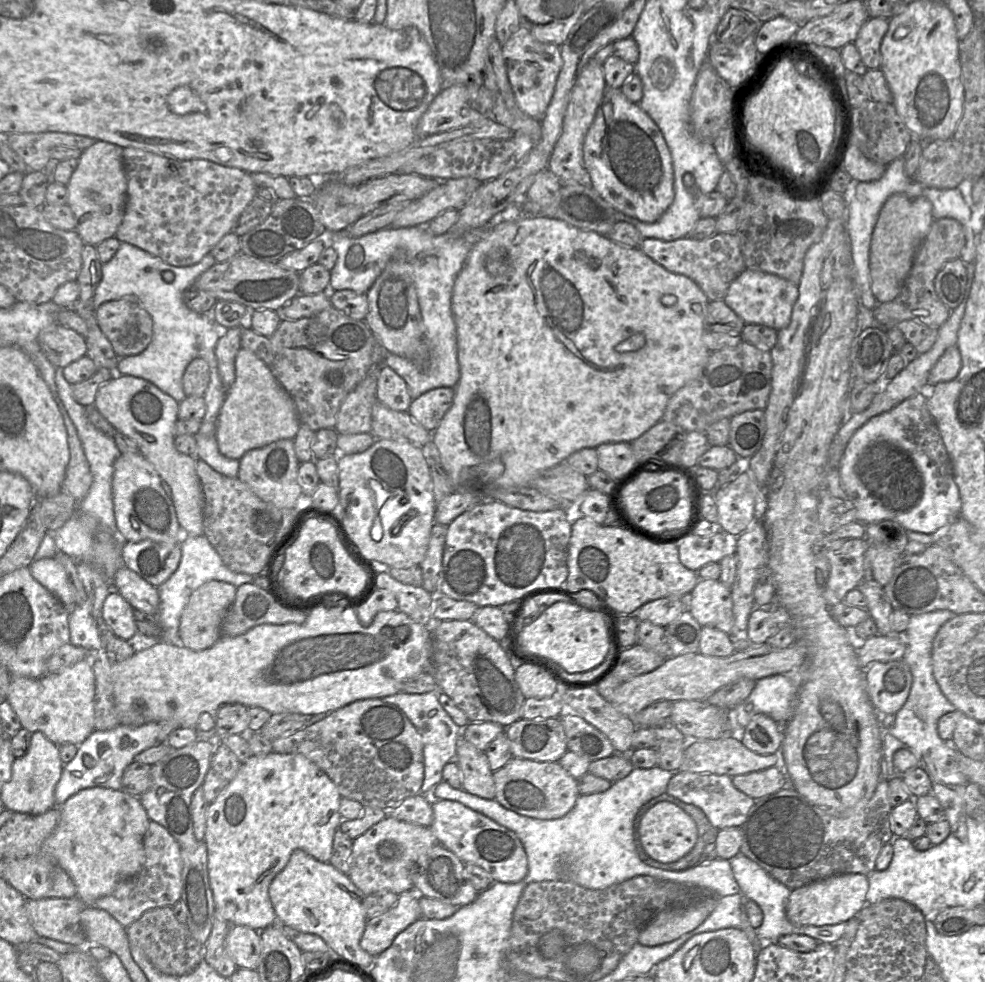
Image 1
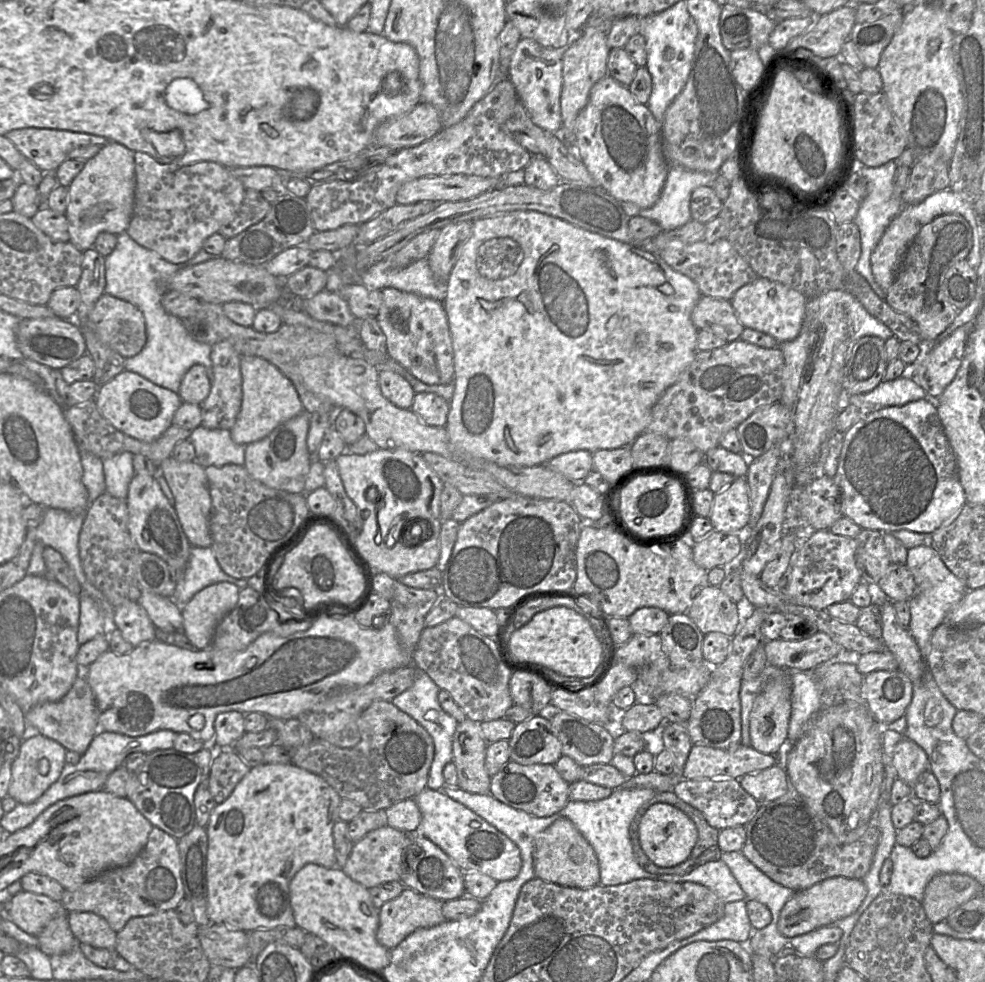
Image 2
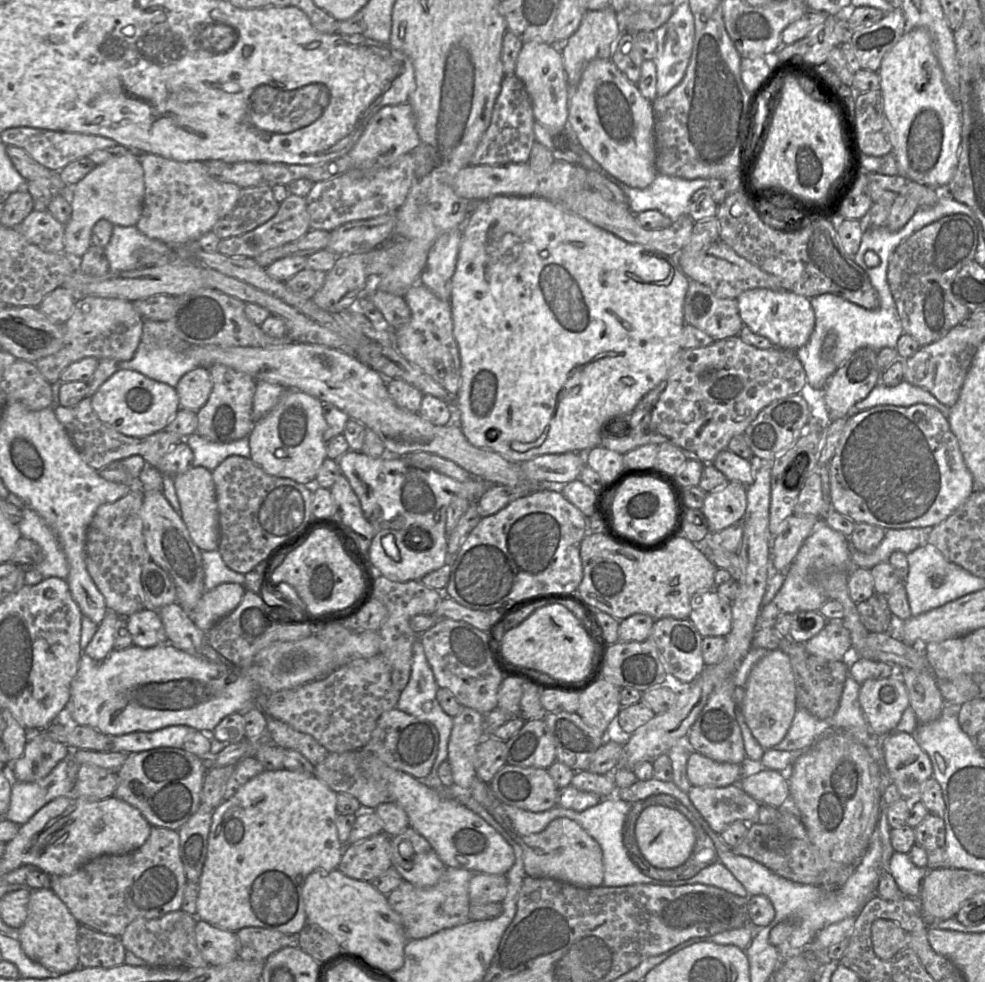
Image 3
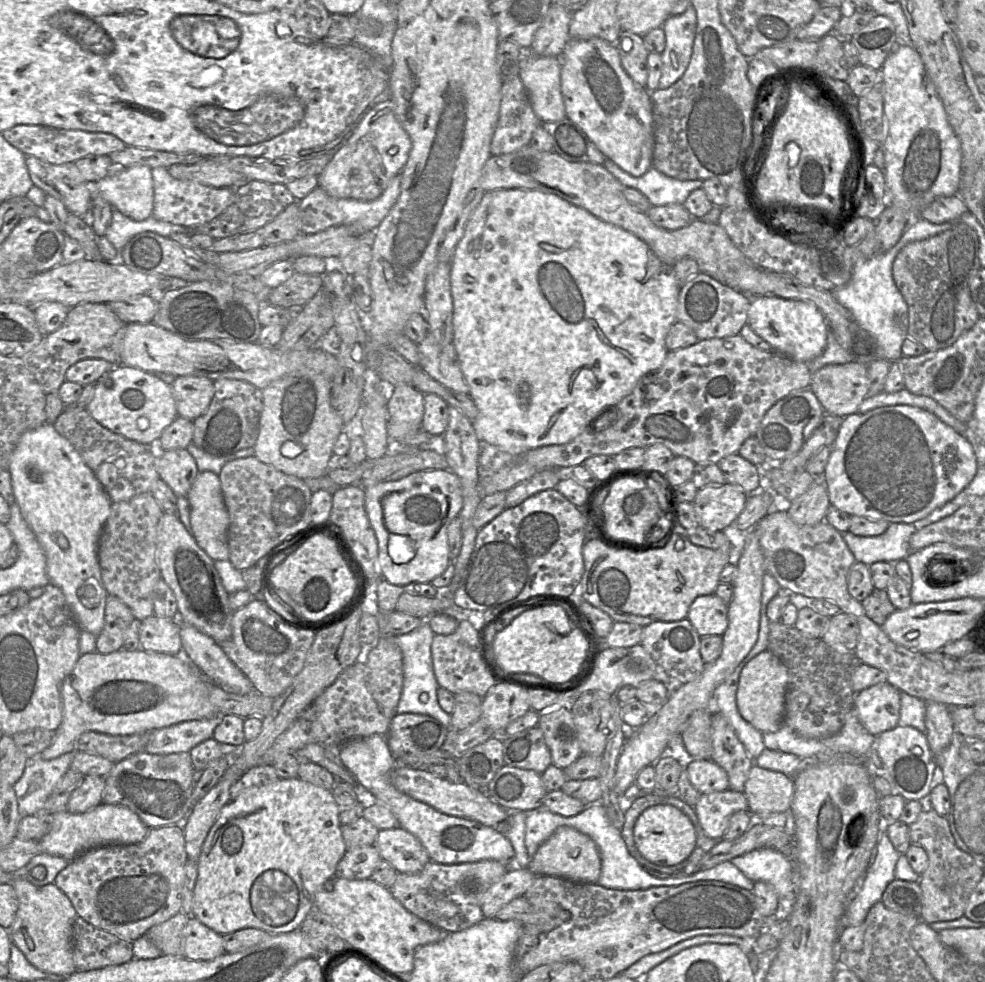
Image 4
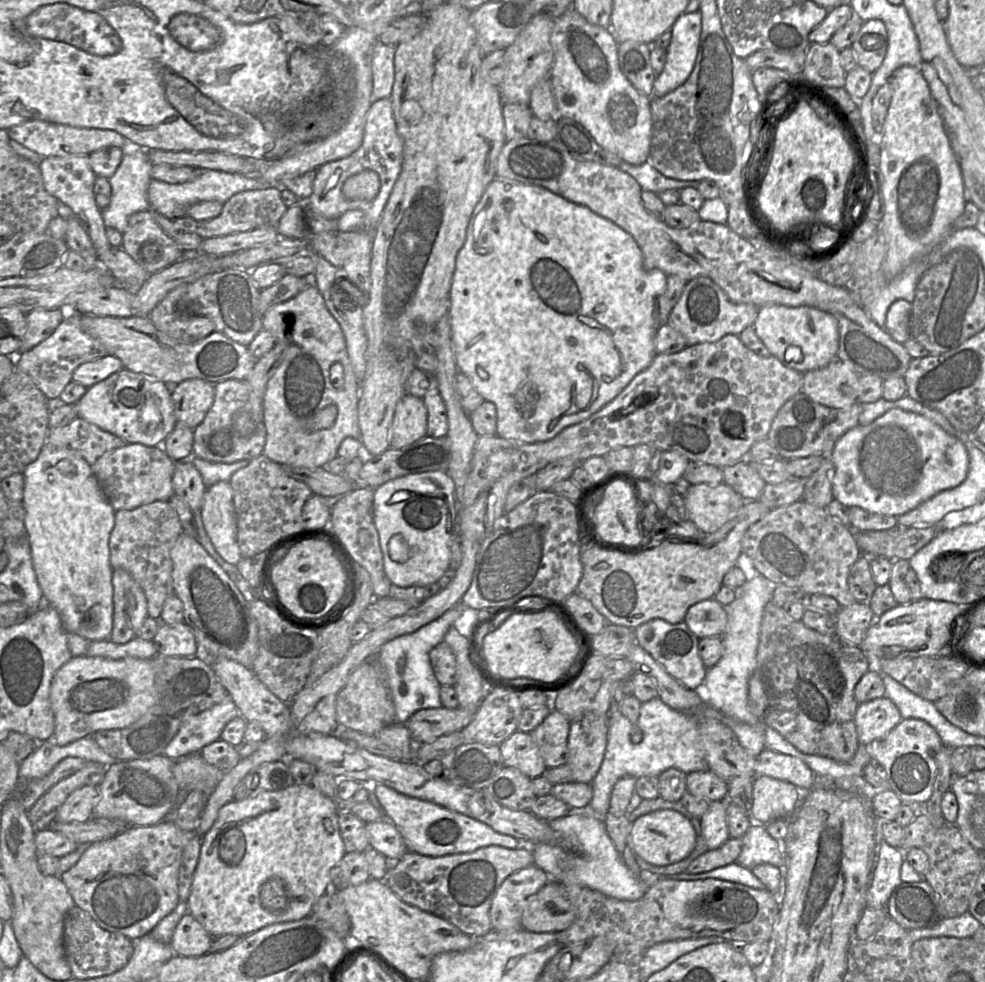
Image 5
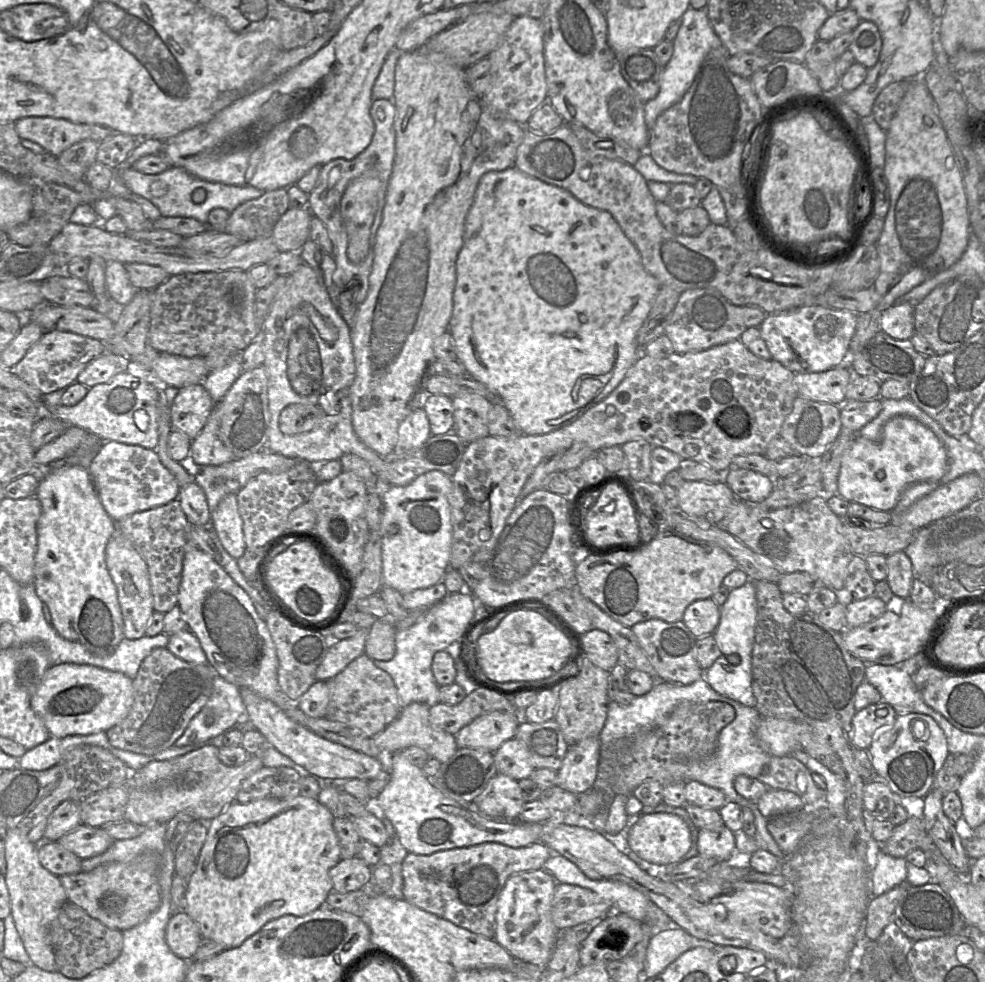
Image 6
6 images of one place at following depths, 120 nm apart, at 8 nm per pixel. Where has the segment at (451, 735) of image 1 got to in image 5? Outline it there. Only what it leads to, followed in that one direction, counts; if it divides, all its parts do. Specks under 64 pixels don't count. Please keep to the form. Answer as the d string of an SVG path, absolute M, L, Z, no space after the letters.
M461 602L442 616L421 627L417 631L399 636L382 645L377 652L377 660L387 677L387 686L395 709L395 722L405 724L421 709L441 708L440 687L432 666L429 653L444 641L445 634L466 608Z

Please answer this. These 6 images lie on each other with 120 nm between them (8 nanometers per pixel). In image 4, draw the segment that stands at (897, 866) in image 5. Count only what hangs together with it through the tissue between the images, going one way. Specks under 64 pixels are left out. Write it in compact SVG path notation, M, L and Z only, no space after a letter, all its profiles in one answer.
M885 826L880 834L862 882L853 890L853 897L842 917L842 927L862 924L870 908L881 901L887 885L895 879L895 866L901 854L892 845Z

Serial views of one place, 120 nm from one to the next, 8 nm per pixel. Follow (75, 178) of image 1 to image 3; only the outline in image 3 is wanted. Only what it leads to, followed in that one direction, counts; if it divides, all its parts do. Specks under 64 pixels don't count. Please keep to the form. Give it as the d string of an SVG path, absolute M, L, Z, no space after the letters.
M136 151L110 158L96 165L76 185L67 190L72 205L72 214L65 225L64 252L79 260L92 245L92 229L97 221L106 219L113 225L135 226L141 217L145 182L144 171Z

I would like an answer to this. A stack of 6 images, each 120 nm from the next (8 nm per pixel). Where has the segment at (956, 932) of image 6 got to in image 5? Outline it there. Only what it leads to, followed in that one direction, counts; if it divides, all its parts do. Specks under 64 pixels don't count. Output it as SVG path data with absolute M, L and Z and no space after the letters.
M926 880L902 882L891 893L886 912L906 930L932 928L942 921L939 899Z

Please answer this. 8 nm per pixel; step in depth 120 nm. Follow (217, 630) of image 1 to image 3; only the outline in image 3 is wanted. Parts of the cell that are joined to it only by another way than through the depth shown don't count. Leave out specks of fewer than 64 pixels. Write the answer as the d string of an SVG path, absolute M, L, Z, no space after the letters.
M222 583L205 591L194 609L188 613L194 624L208 632L221 618L240 604L246 589L238 583Z

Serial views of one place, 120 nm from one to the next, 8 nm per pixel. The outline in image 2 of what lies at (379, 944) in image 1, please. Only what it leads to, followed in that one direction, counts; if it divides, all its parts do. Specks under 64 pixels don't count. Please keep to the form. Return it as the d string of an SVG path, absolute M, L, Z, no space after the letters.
M409 888L379 910L376 938L388 950L394 949L416 930L430 928L445 922L443 902Z

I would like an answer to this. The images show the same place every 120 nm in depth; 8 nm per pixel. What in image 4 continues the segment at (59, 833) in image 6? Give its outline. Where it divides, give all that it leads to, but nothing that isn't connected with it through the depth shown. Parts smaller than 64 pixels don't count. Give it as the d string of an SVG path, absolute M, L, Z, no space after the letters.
M86 775L73 791L67 804L70 813L84 813L102 803L105 777Z

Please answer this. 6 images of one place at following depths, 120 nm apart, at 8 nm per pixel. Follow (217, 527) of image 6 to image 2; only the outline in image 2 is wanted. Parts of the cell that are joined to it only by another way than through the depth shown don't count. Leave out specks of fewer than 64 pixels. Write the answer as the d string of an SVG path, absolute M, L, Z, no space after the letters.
M170 456L157 469L165 477L172 491L175 500L174 509L191 546L211 547L212 538L209 527L211 496L204 467L196 461L180 462Z

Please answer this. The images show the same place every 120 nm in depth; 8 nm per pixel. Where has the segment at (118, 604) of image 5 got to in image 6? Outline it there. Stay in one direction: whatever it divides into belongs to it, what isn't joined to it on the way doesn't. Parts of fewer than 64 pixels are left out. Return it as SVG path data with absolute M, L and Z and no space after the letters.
M117 523L115 533L106 546L106 564L117 588L125 638L138 639L145 636L149 620L154 613L148 567L145 560L131 546L131 541L117 531Z

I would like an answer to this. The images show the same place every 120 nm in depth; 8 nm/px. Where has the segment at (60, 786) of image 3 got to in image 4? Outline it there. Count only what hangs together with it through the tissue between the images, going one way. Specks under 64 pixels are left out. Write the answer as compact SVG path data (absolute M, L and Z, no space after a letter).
M75 752L50 760L37 757L28 761L24 773L13 786L22 817L39 814L43 810L48 796L70 768Z

